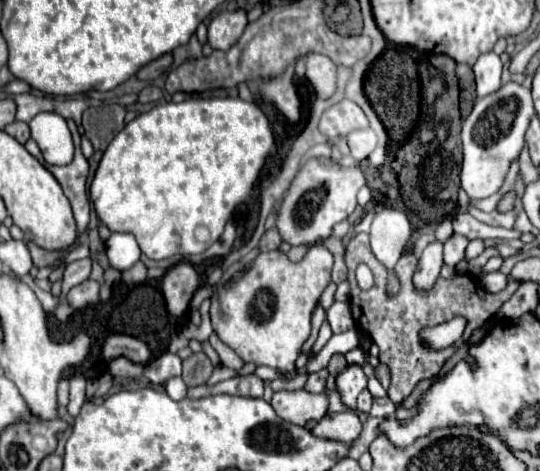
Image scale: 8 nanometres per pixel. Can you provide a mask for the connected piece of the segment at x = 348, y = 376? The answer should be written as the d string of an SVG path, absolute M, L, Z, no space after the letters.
M347 366L339 376L337 376L337 390L341 394L341 400L347 406L355 406L355 400L361 390L367 388L367 376L359 366Z

